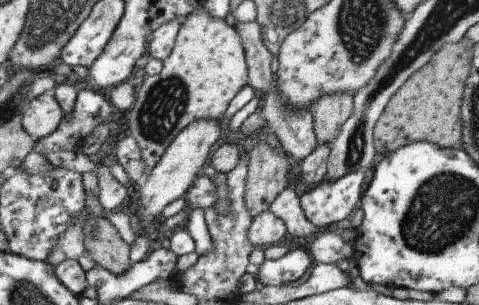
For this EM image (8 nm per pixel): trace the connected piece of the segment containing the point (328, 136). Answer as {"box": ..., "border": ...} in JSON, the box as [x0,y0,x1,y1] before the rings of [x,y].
{"box":[311,94,354,144],"border":[[[327,94],[311,106],[312,128],[318,144],[330,144],[354,109],[349,94]]]}

